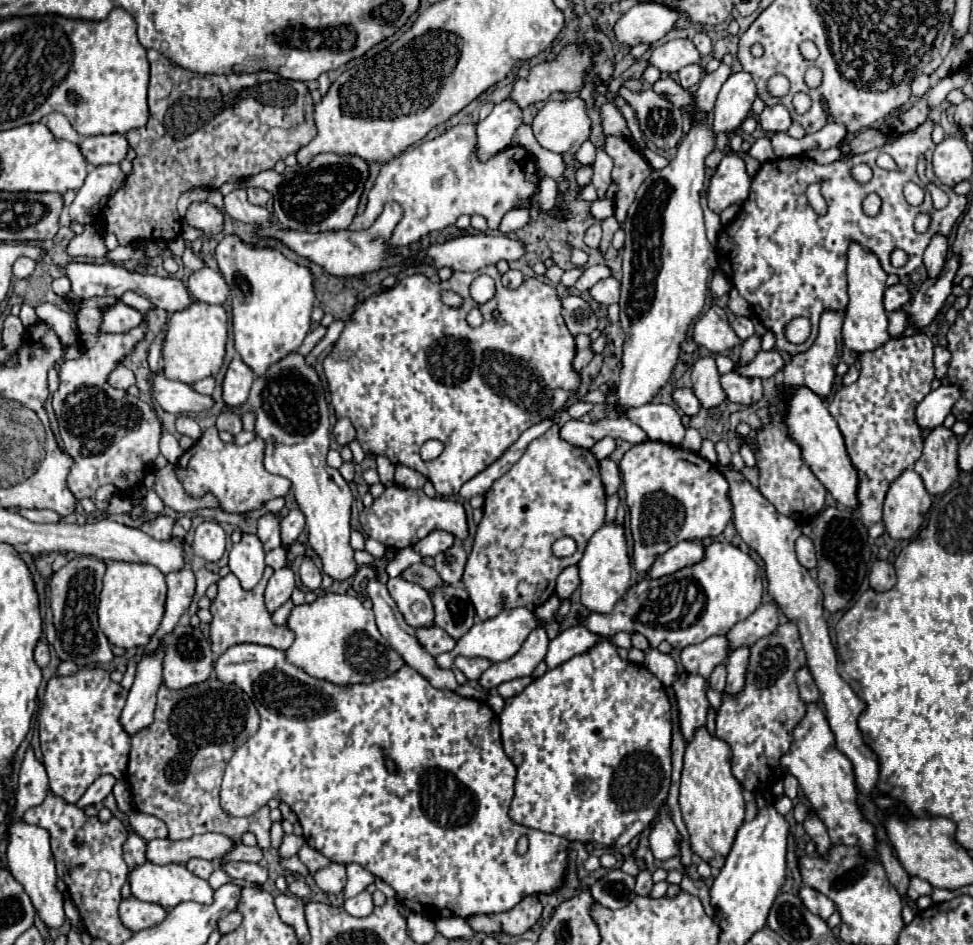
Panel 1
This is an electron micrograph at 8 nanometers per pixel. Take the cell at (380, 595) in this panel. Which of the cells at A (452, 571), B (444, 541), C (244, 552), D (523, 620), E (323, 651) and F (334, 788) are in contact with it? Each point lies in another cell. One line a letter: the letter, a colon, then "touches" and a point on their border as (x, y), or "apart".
A: apart
B: apart
C: apart
D: touches (441, 667)
E: touches (386, 639)
F: touches (427, 679)

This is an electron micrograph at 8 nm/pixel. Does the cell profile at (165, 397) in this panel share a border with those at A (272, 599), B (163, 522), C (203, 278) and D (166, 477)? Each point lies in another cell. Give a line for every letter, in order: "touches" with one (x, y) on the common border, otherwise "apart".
A: apart
B: apart
C: apart
D: apart

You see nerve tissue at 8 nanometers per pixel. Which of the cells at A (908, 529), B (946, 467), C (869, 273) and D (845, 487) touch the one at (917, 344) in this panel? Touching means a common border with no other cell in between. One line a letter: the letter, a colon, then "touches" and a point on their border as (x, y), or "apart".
A: touches (885, 497)
B: touches (921, 452)
C: touches (876, 349)
D: touches (847, 452)

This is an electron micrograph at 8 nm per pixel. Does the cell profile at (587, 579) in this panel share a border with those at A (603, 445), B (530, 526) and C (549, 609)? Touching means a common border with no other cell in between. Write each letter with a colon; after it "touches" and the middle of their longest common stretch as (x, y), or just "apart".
A: apart
B: touches (588, 542)
C: apart

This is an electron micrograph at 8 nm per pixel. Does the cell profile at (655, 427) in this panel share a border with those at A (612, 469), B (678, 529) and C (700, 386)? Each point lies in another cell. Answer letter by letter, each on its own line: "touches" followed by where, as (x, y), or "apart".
A: apart
B: touches (666, 442)
C: apart

